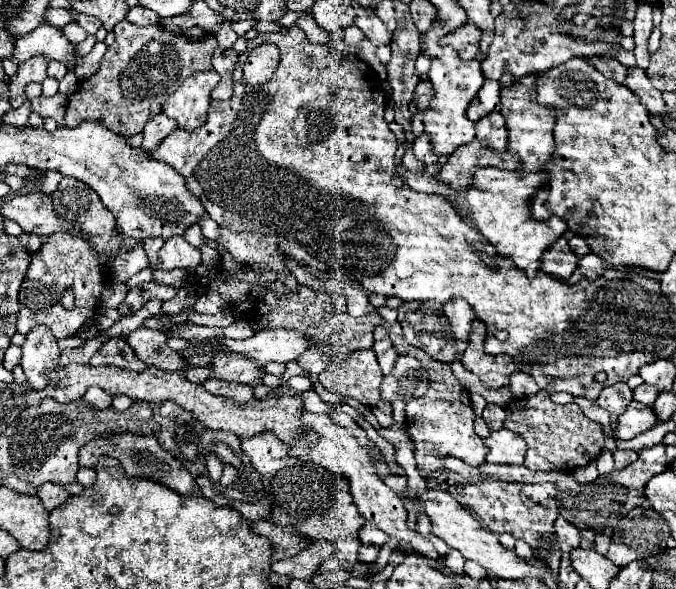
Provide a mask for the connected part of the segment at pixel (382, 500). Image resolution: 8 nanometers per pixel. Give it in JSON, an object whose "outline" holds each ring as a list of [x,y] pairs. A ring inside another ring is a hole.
{"outline":[[[305,412],[303,414],[303,430],[315,430],[319,434],[319,442],[315,446],[305,446],[303,442],[297,442],[291,448],[291,454],[301,458],[301,460],[307,460],[307,462],[317,462],[321,464],[323,468],[339,474],[339,476],[345,476],[345,480],[351,484],[351,496],[353,496],[353,502],[357,506],[357,510],[363,514],[365,520],[371,520],[377,524],[379,530],[383,530],[387,536],[399,540],[399,544],[405,544],[409,548],[413,548],[415,554],[419,556],[425,556],[429,560],[439,560],[443,562],[445,558],[433,548],[433,544],[427,542],[427,538],[423,538],[417,530],[411,530],[407,526],[407,510],[405,510],[405,504],[403,500],[389,488],[383,484],[383,480],[377,476],[373,464],[371,464],[371,458],[367,454],[367,450],[357,442],[355,436],[351,436],[343,426],[335,424],[333,418],[329,414],[311,414],[311,412]]]}

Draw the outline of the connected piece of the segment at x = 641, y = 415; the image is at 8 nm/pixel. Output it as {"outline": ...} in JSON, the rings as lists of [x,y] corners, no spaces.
{"outline":[[[631,402],[627,410],[619,416],[619,428],[617,428],[617,438],[619,440],[631,440],[647,430],[651,430],[657,424],[657,416],[653,408],[641,406],[639,402]]]}

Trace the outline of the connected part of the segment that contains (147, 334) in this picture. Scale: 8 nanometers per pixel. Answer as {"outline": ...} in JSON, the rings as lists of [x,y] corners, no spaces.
{"outline":[[[137,328],[127,336],[127,344],[135,350],[137,358],[147,366],[157,366],[161,370],[171,370],[171,372],[187,370],[193,366],[193,364],[187,364],[179,356],[179,352],[173,352],[167,346],[167,336],[159,330]]]}

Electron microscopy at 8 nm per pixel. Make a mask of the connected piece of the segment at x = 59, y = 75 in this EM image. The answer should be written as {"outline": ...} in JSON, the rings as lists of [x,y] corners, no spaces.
{"outline":[[[50,60],[47,68],[47,75],[49,77],[54,78],[57,81],[60,81],[63,79],[66,73],[67,68],[66,66],[64,66],[64,64],[55,60]]]}

